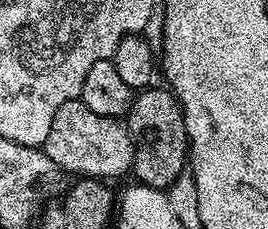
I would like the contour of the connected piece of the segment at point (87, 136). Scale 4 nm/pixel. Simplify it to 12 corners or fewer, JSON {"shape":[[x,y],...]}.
{"shape":[[83,100],[54,114],[42,146],[65,174],[109,179],[131,170],[123,120]]}

